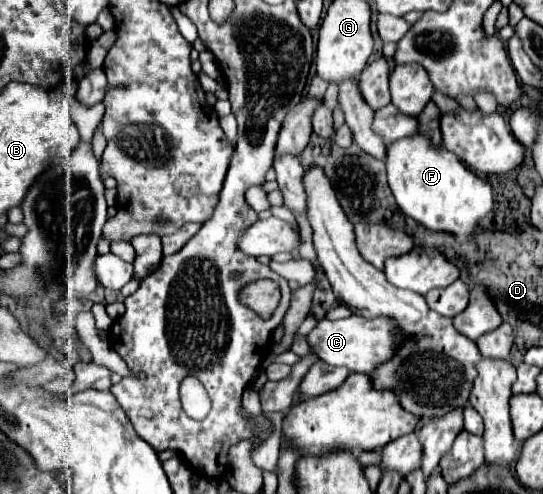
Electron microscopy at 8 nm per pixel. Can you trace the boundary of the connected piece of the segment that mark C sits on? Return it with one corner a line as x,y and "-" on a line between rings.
351,315
341,321
319,321
315,329
307,335
309,347
315,349
317,359
325,361
333,367
347,367
351,373
365,373
369,375
377,365
385,363
393,357
399,339
391,335
391,321
385,317
365,319
361,315

